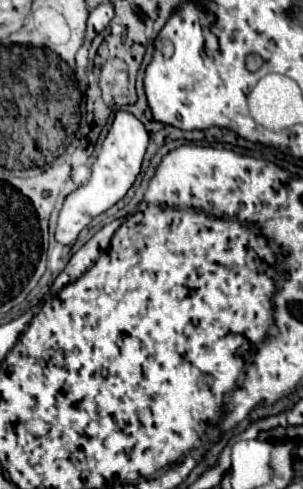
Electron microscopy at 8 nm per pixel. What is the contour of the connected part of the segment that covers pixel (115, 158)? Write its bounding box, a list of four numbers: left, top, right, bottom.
[55,110,149,244]

